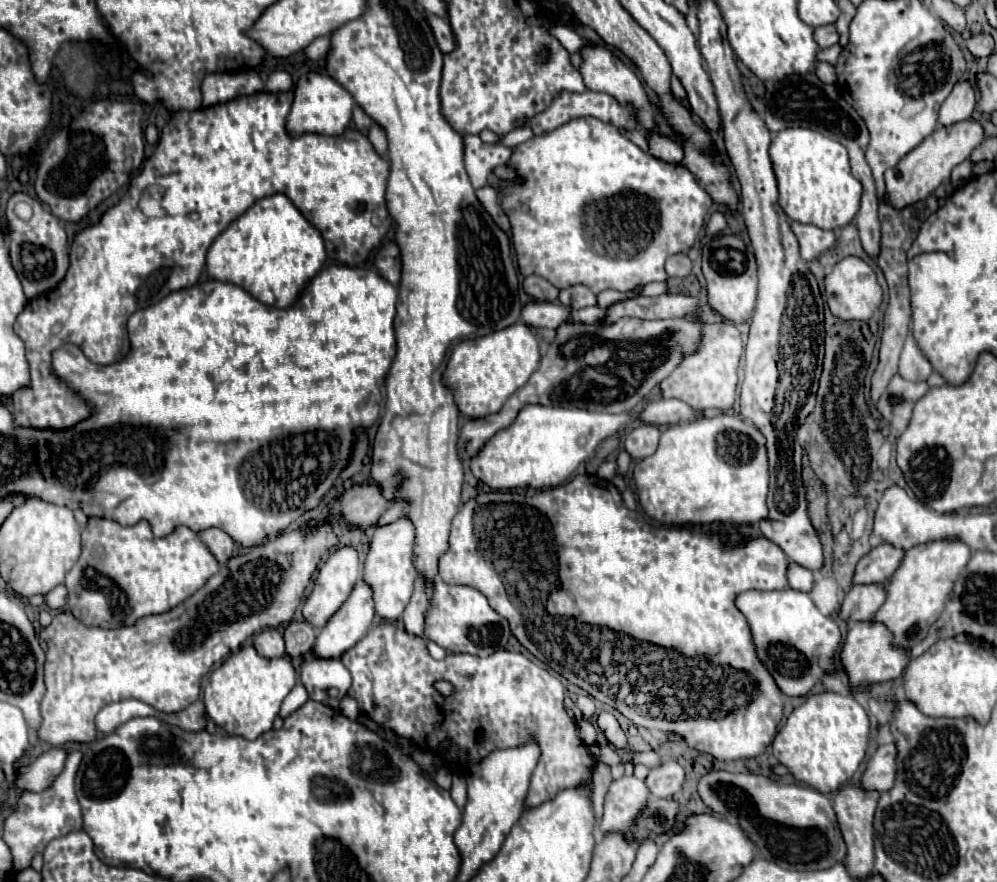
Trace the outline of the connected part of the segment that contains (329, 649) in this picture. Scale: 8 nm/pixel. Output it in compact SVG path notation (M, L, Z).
M360 579L356 581L356 589L352 589L348 601L344 601L344 605L322 627L314 645L314 655L322 659L340 657L366 635L372 621L372 587L364 579Z

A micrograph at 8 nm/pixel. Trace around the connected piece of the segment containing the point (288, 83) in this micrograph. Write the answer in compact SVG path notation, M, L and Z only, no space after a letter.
M274 71L268 77L264 89L270 91L270 93L282 93L282 91L290 91L292 87L294 87L294 83L292 83L290 73L286 73L286 71Z

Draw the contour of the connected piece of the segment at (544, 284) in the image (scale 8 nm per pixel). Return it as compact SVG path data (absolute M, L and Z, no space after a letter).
M538 275L526 277L522 287L534 301L556 301L558 299L558 289Z

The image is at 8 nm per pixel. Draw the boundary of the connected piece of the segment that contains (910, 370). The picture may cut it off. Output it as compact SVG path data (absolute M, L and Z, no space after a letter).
M912 335L906 339L902 355L900 355L900 377L906 381L926 381L932 373L932 365L918 349Z

